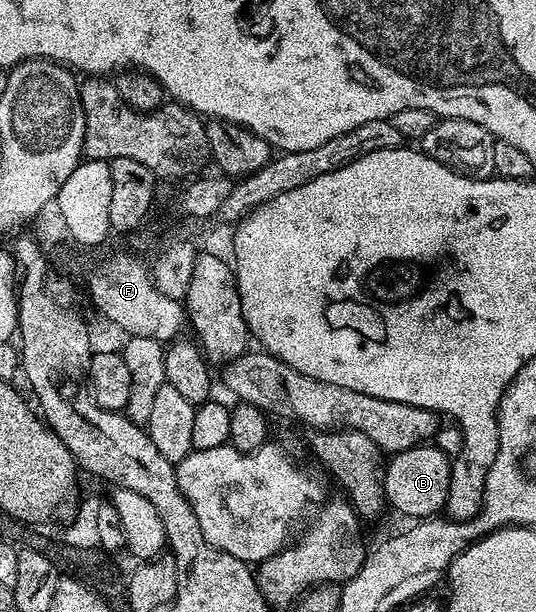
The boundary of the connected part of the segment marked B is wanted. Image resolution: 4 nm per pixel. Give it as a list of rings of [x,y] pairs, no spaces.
[[[418,444],[392,455],[385,466],[382,486],[386,503],[409,520],[420,520],[440,513],[449,495],[452,461],[434,444]]]

